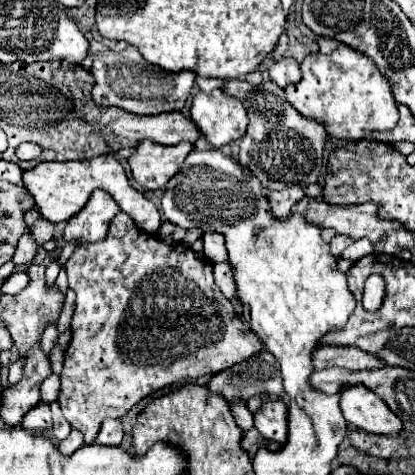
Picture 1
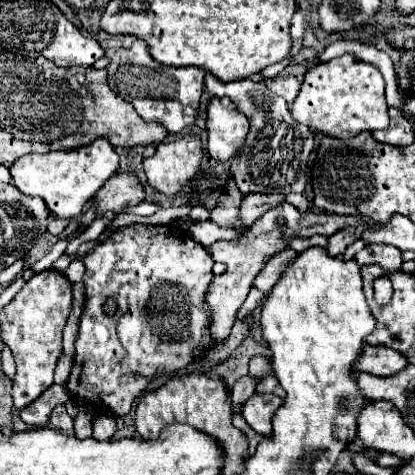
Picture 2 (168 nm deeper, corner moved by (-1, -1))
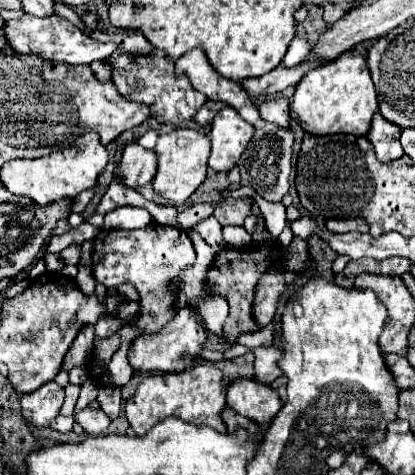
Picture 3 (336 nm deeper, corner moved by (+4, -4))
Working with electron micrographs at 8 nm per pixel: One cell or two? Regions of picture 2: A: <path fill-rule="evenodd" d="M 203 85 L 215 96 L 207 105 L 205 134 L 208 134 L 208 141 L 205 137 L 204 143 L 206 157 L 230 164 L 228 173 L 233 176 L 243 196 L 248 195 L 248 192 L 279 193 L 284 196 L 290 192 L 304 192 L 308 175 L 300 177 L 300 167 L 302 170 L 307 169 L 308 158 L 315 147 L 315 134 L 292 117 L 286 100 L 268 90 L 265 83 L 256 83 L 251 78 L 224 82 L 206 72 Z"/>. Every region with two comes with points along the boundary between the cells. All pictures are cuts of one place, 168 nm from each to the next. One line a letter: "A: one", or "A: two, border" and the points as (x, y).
A: two, border (215, 96), (226, 95), (248, 120), (249, 127), (244, 142), (229, 163)

